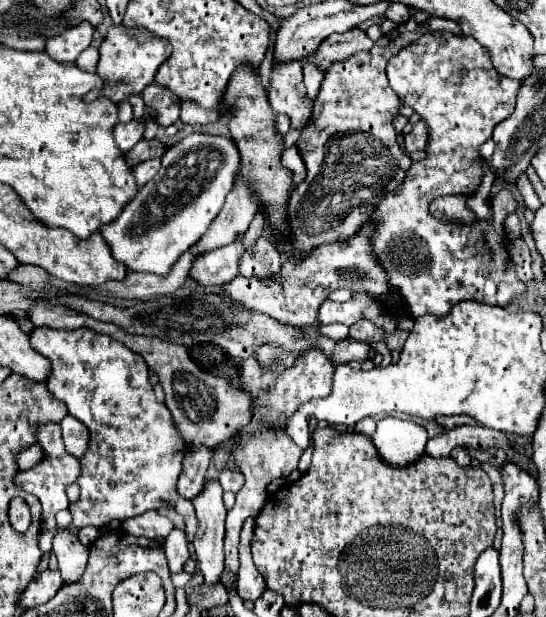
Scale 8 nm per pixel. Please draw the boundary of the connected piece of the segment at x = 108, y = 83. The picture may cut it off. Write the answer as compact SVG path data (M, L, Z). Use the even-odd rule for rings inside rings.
M124 25L108 27L108 33L100 45L100 61L96 67L96 73L104 81L102 95L114 103L120 103L130 93L140 93L148 83L154 81L158 67L168 59L170 53L170 43L160 37L136 37L134 29L128 29Z

